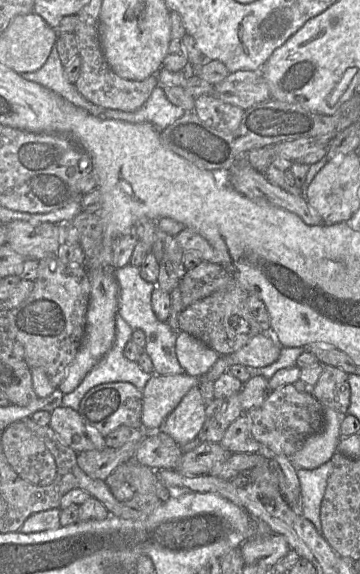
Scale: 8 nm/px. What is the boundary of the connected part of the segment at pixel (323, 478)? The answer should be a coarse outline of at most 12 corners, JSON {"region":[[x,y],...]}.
{"region":[[332,469],[296,470],[301,514],[322,534],[321,503]]}

